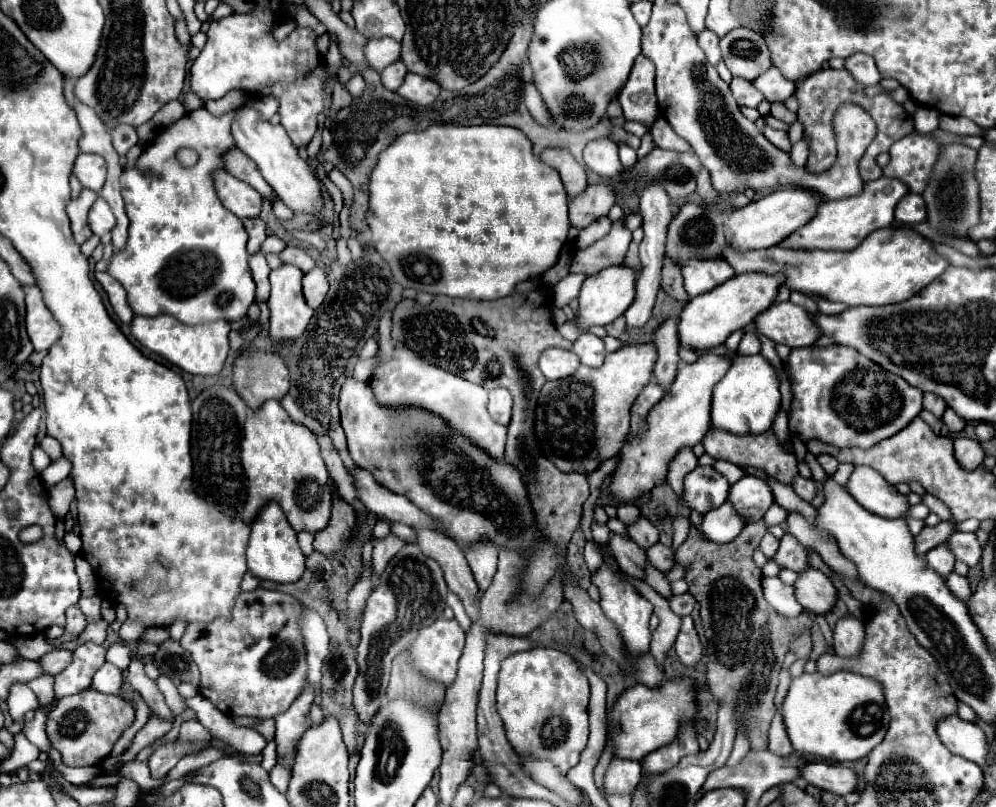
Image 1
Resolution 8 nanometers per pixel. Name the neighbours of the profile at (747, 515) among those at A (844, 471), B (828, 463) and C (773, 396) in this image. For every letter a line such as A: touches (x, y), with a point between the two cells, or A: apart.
A: apart
B: apart
C: apart

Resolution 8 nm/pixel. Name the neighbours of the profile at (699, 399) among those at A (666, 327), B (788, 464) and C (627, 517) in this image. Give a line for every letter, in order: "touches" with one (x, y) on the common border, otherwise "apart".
A: touches (675, 377)
B: touches (704, 436)
C: touches (626, 502)

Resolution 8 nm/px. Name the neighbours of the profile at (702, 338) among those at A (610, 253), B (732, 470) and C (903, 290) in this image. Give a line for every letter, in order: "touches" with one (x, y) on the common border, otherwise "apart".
A: apart
B: apart
C: touches (763, 273)

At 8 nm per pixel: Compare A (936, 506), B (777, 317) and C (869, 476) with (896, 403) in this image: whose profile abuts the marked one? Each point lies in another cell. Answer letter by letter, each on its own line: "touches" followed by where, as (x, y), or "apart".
A: apart
B: touches (802, 347)
C: apart

